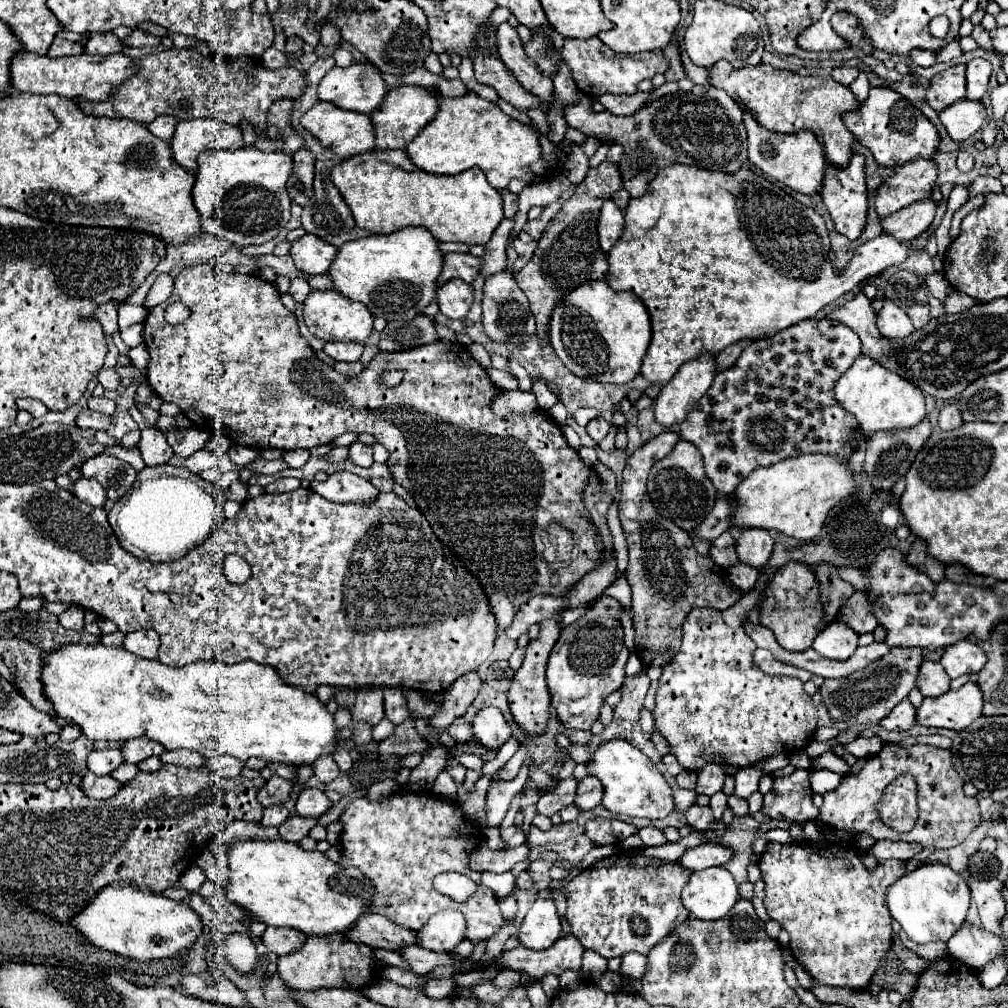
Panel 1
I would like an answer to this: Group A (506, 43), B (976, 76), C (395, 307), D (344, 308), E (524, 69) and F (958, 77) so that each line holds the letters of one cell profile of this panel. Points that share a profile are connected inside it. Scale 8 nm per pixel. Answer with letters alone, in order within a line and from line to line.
A E
B
C
D
F

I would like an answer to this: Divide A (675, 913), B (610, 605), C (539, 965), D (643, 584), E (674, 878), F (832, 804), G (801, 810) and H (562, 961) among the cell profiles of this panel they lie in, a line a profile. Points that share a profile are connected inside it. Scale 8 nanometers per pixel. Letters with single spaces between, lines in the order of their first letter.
A E
B
C H
D
F
G

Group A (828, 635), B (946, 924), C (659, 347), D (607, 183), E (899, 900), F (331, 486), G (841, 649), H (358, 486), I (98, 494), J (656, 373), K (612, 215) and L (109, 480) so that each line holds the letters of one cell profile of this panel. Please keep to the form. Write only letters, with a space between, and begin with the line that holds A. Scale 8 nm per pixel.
A G
B E
C J
D
F H
I
K
L

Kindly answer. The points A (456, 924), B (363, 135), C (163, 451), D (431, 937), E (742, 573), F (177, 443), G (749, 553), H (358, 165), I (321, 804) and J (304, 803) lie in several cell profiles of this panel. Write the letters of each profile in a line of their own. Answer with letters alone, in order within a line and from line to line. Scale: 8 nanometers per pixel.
A D
B
C
E
F
G
H
I J

